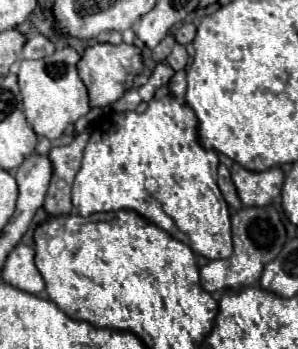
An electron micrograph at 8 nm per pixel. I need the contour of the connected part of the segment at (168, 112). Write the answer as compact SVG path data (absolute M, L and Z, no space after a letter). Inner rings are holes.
M164 95L160 99L152 99L144 113L136 111L114 113L110 121L98 125L92 131L88 145L84 149L82 167L76 173L72 185L72 203L76 213L80 213L82 217L90 217L92 213L130 209L142 215L144 219L152 221L154 225L162 227L178 241L184 241L192 251L204 255L206 259L224 259L232 255L232 235L230 235L228 205L222 199L221 191L216 185L216 169L218 169L218 153L212 149L204 149L200 145L198 119L192 107L180 103L174 95Z

